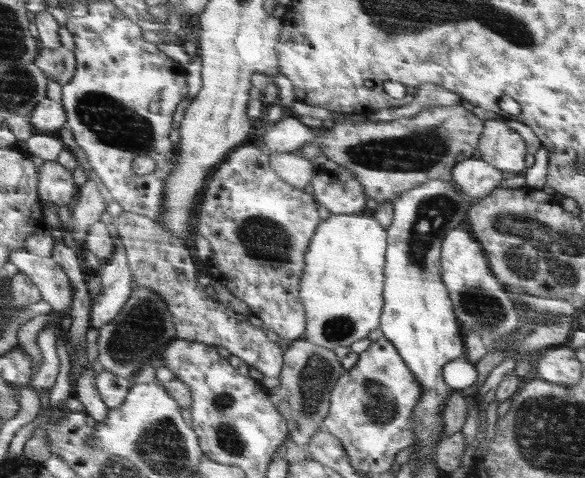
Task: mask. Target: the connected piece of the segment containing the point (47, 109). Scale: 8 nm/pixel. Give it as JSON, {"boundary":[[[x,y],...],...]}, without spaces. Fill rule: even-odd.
{"boundary":[[[48,98],[38,104],[29,119],[35,132],[59,136],[60,131],[69,123],[69,114],[63,102]]]}

